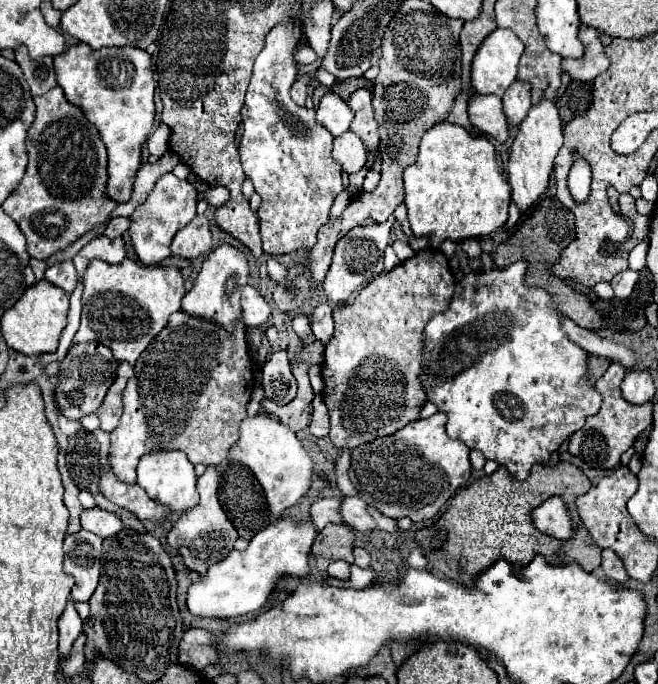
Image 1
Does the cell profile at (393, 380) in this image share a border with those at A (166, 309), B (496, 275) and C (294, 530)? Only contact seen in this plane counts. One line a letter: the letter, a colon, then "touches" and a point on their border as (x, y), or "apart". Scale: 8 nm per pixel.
A: apart
B: touches (424, 340)
C: apart

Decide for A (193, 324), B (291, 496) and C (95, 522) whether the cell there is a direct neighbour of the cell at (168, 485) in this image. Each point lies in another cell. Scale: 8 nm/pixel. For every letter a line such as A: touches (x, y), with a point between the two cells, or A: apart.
A: touches (161, 451)
B: apart
C: apart

